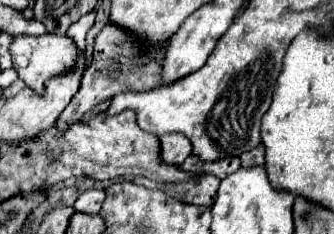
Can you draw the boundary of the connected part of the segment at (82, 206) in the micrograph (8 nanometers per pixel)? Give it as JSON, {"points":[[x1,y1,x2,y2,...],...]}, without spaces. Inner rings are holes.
{"points":[[90,189,78,197,78,201,74,203,74,209,80,213,96,215,102,207,102,201,104,201,104,191,102,189]]}

